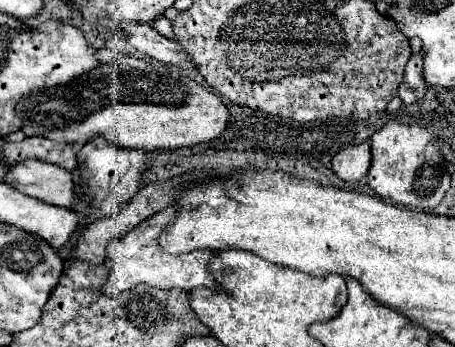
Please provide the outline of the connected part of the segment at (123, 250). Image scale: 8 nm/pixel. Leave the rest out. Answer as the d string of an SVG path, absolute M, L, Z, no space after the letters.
M169 206L159 214L143 220L133 232L125 234L121 240L111 244L107 258L107 262L111 264L111 276L103 286L105 294L119 294L137 284L147 284L155 288L183 288L183 290L193 290L197 286L213 290L213 286L219 286L219 282L209 272L209 260L215 256L215 252L195 250L189 254L169 254L161 250L157 238L177 218L177 214L179 214L177 206Z

